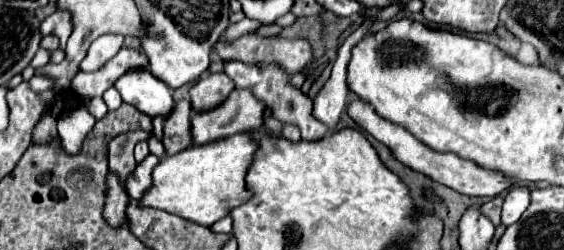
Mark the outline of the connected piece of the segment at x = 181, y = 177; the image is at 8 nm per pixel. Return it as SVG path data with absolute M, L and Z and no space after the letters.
M235 134L211 144L189 146L179 154L165 156L153 168L153 182L139 198L141 208L155 208L171 212L183 220L211 226L219 218L239 204L243 204L251 194L245 188L245 174L251 164L251 154L255 144L249 134Z

